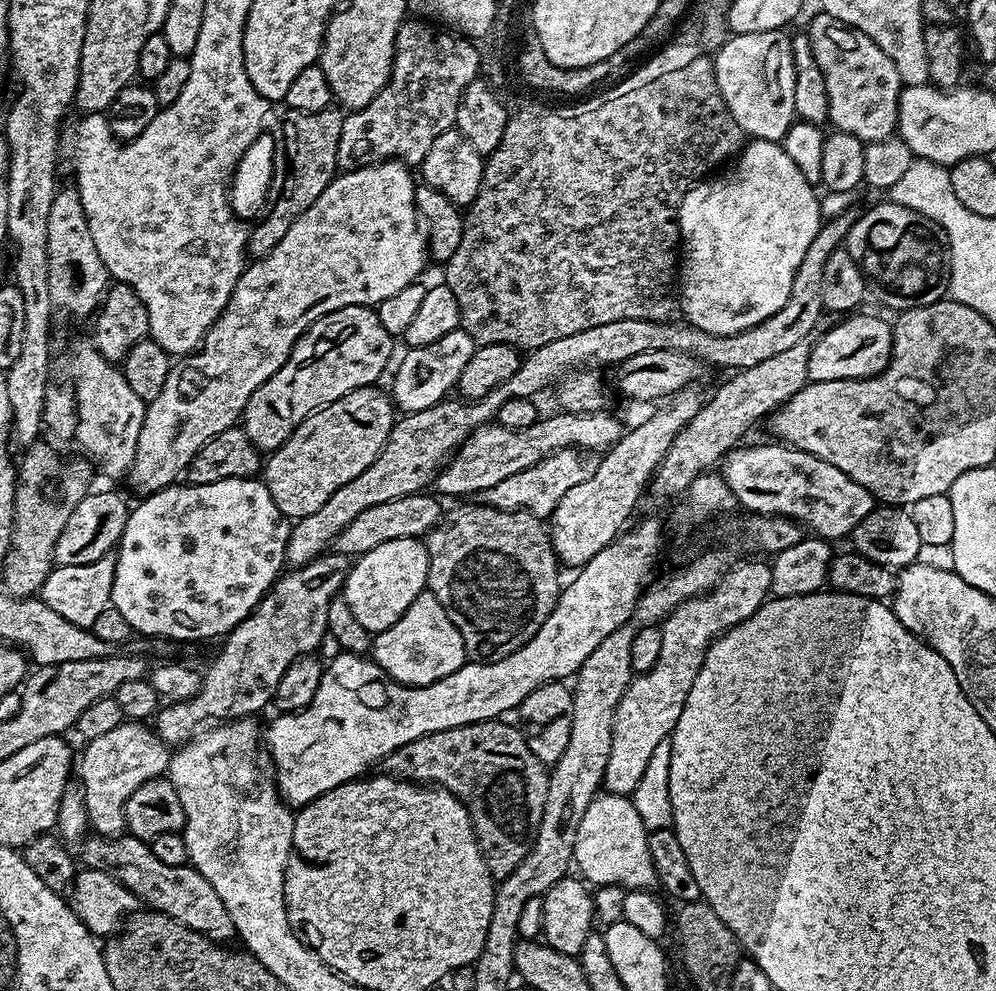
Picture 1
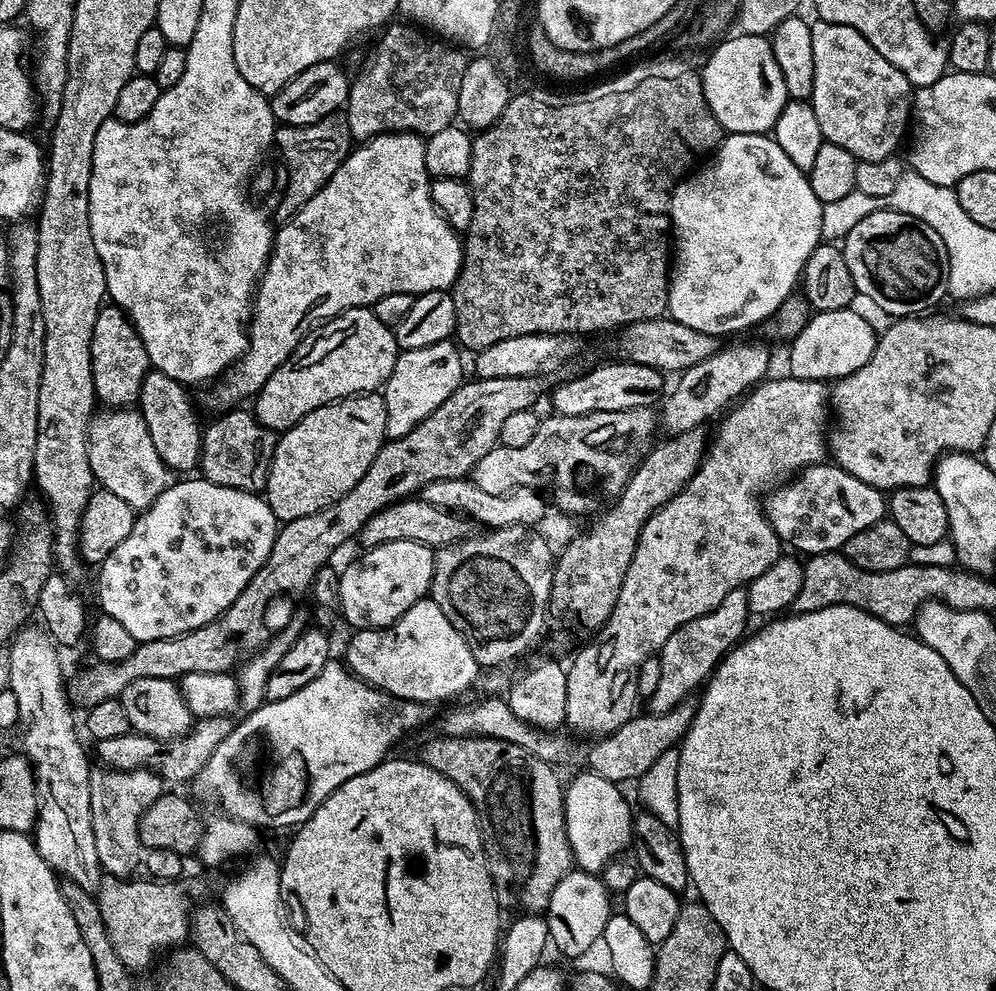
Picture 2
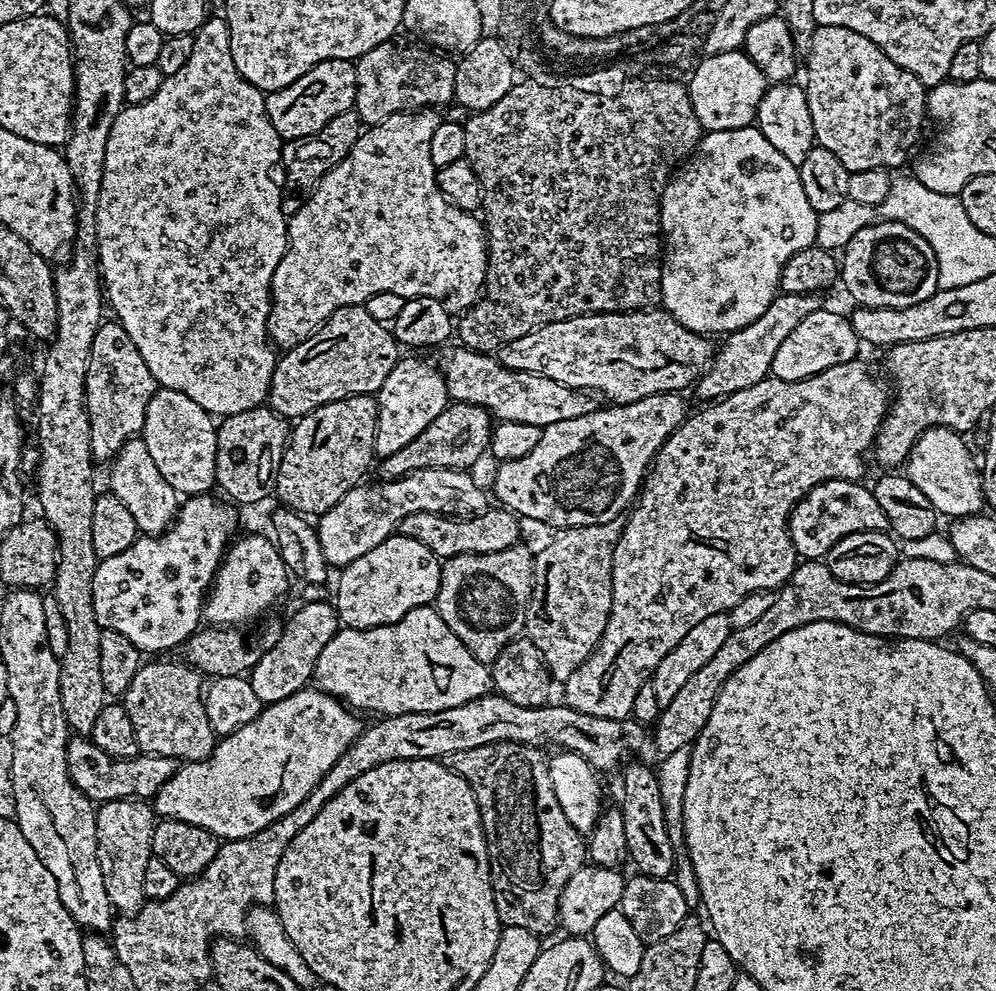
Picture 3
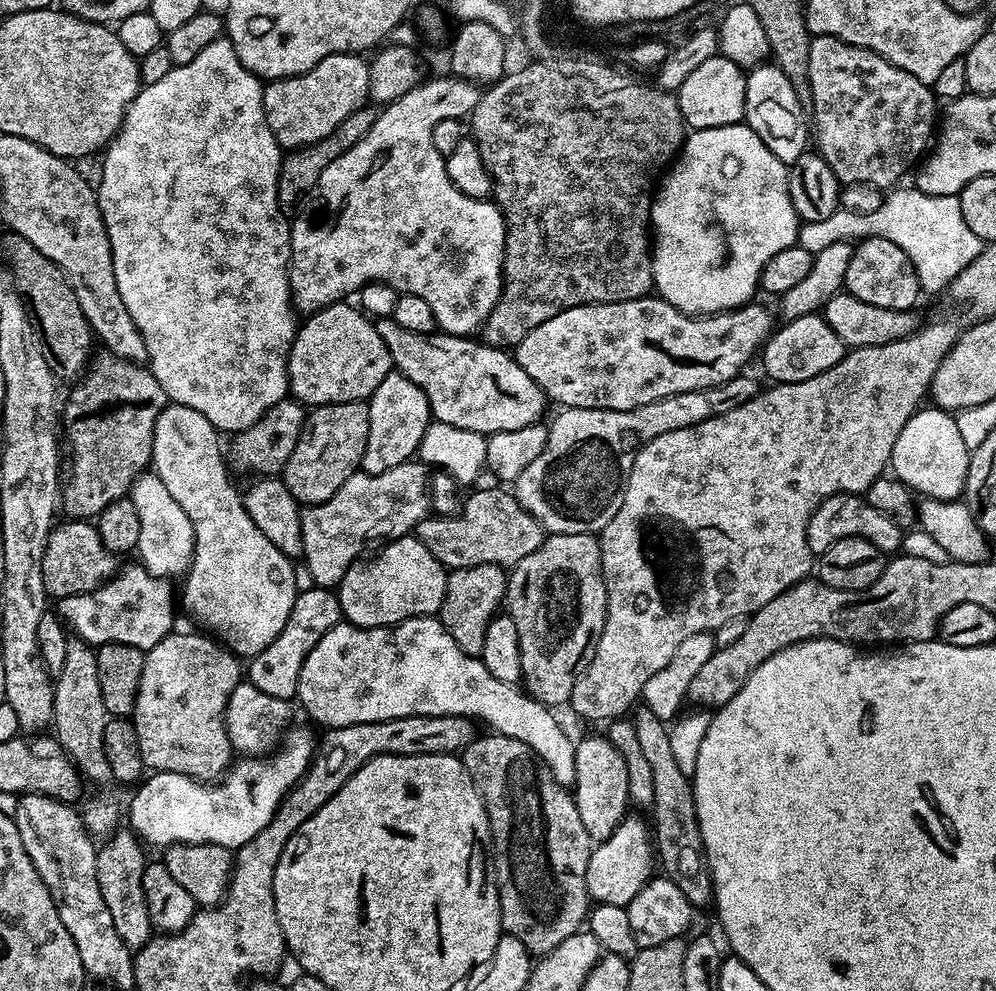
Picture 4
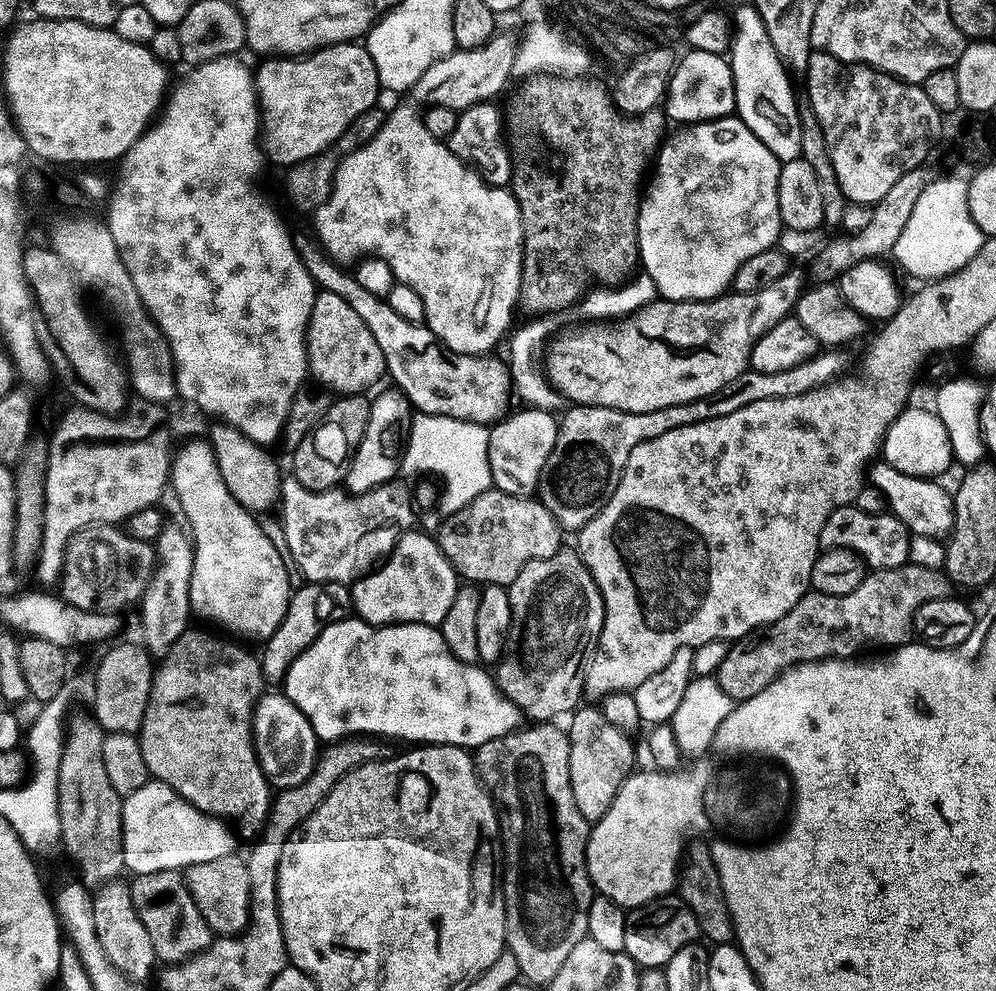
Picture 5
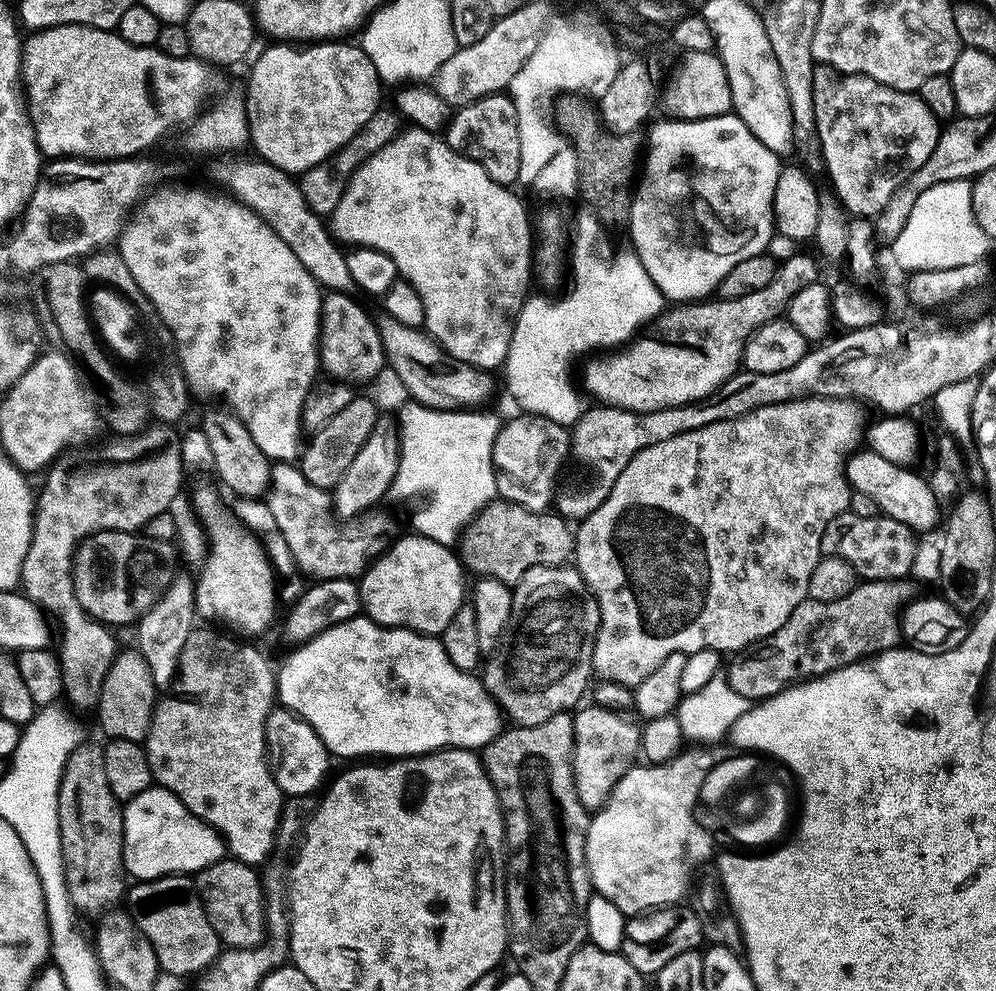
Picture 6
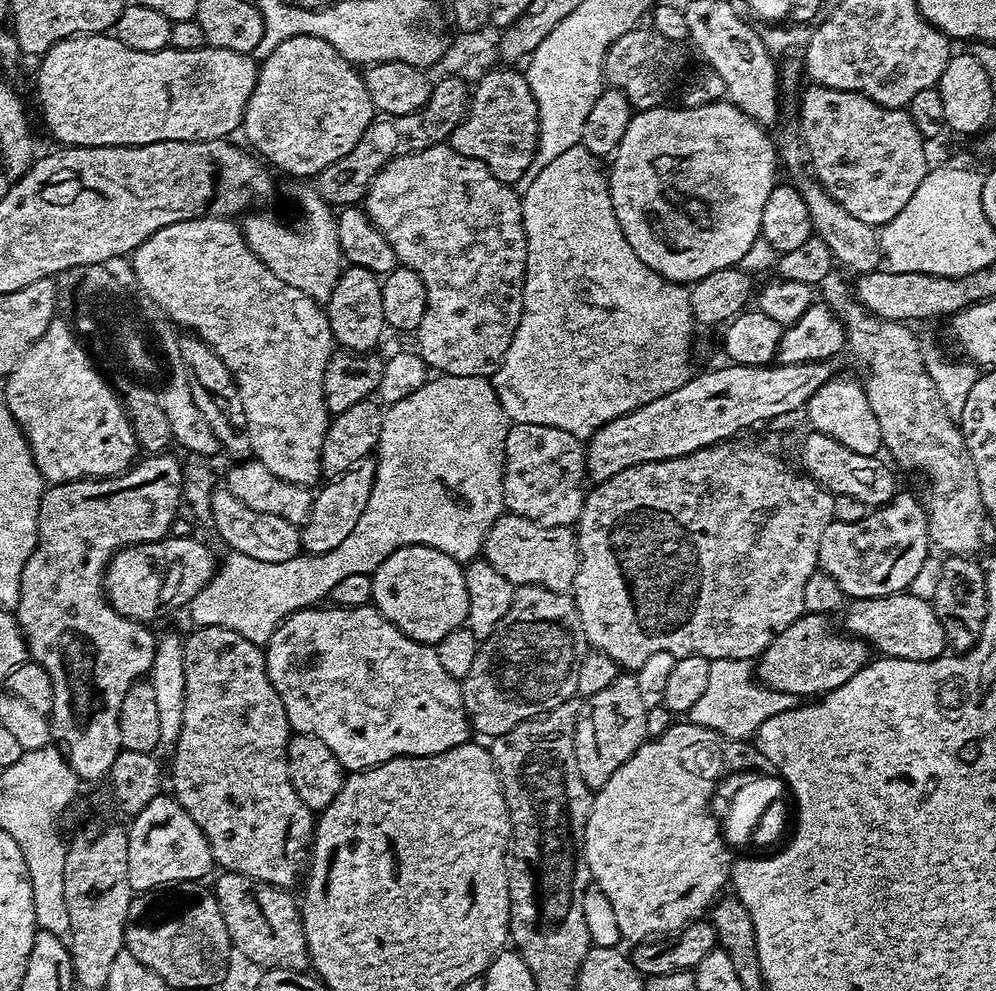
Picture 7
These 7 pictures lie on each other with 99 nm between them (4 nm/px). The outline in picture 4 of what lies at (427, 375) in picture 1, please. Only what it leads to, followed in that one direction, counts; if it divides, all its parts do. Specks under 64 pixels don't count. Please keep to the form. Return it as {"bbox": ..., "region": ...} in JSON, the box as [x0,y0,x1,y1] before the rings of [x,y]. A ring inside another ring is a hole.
{"bbox":[360,370,432,474],"region":[[[395,370],[388,372],[382,382],[378,382],[378,390],[369,396],[368,405],[368,437],[366,450],[360,459],[360,468],[370,474],[382,474],[386,470],[394,470],[394,466],[402,466],[402,462],[413,459],[420,451],[420,443],[432,420],[432,411],[428,405],[426,394],[402,373]]]}

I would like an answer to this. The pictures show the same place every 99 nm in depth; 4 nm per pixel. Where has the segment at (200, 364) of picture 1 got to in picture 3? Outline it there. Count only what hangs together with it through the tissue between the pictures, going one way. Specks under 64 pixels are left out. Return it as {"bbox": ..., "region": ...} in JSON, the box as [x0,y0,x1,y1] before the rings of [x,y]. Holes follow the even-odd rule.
{"bbox":[268,108,488,350],"region":[[[422,108],[419,112],[399,112],[390,114],[382,122],[365,127],[360,136],[354,142],[350,154],[338,162],[322,179],[315,188],[311,189],[308,201],[297,210],[296,213],[287,217],[288,221],[288,249],[278,262],[278,270],[274,270],[272,279],[272,305],[268,315],[268,339],[272,341],[277,349],[287,350],[298,346],[311,332],[321,328],[339,308],[349,308],[355,304],[363,305],[374,294],[398,294],[405,300],[412,300],[416,296],[422,298],[438,298],[444,301],[446,310],[453,314],[467,312],[480,298],[484,291],[484,279],[486,278],[486,266],[488,265],[488,238],[484,234],[484,226],[479,215],[464,212],[456,208],[438,190],[436,181],[436,170],[434,162],[430,162],[430,137],[434,130],[442,123],[439,111],[431,108]]]}

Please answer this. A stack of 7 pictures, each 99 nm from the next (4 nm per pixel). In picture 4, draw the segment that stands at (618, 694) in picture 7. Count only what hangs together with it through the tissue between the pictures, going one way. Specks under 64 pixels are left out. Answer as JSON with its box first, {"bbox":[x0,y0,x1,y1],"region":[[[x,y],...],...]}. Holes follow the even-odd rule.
{"bbox":[574,735,629,842],"region":[[[607,735],[588,736],[576,744],[574,799],[582,818],[582,826],[586,826],[586,834],[590,834],[593,842],[610,838],[625,816],[629,815],[626,762],[618,749],[608,741]]]}

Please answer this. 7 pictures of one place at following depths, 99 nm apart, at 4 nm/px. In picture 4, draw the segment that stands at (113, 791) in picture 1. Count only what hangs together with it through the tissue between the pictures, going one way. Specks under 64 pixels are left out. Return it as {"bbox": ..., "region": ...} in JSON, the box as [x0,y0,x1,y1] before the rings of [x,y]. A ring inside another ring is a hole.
{"bbox":[96,830,154,950],"region":[[[117,830],[99,845],[96,853],[96,873],[98,886],[102,890],[102,902],[106,902],[110,918],[114,918],[118,938],[130,950],[140,948],[154,935],[150,914],[146,910],[146,894],[142,894],[142,874],[146,863],[144,851],[145,845],[135,832]]]}

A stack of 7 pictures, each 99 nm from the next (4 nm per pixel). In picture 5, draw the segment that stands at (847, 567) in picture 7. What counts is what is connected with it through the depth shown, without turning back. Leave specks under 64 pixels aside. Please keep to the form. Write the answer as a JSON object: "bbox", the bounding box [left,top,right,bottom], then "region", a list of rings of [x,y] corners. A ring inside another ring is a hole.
{"bbox":[820,506,912,570],"region":[[[855,506],[836,508],[830,514],[830,518],[826,518],[826,526],[822,526],[820,531],[821,549],[849,548],[852,552],[863,556],[864,563],[872,570],[897,568],[909,563],[911,541],[912,536],[908,528],[897,516],[888,512],[870,514]]]}

